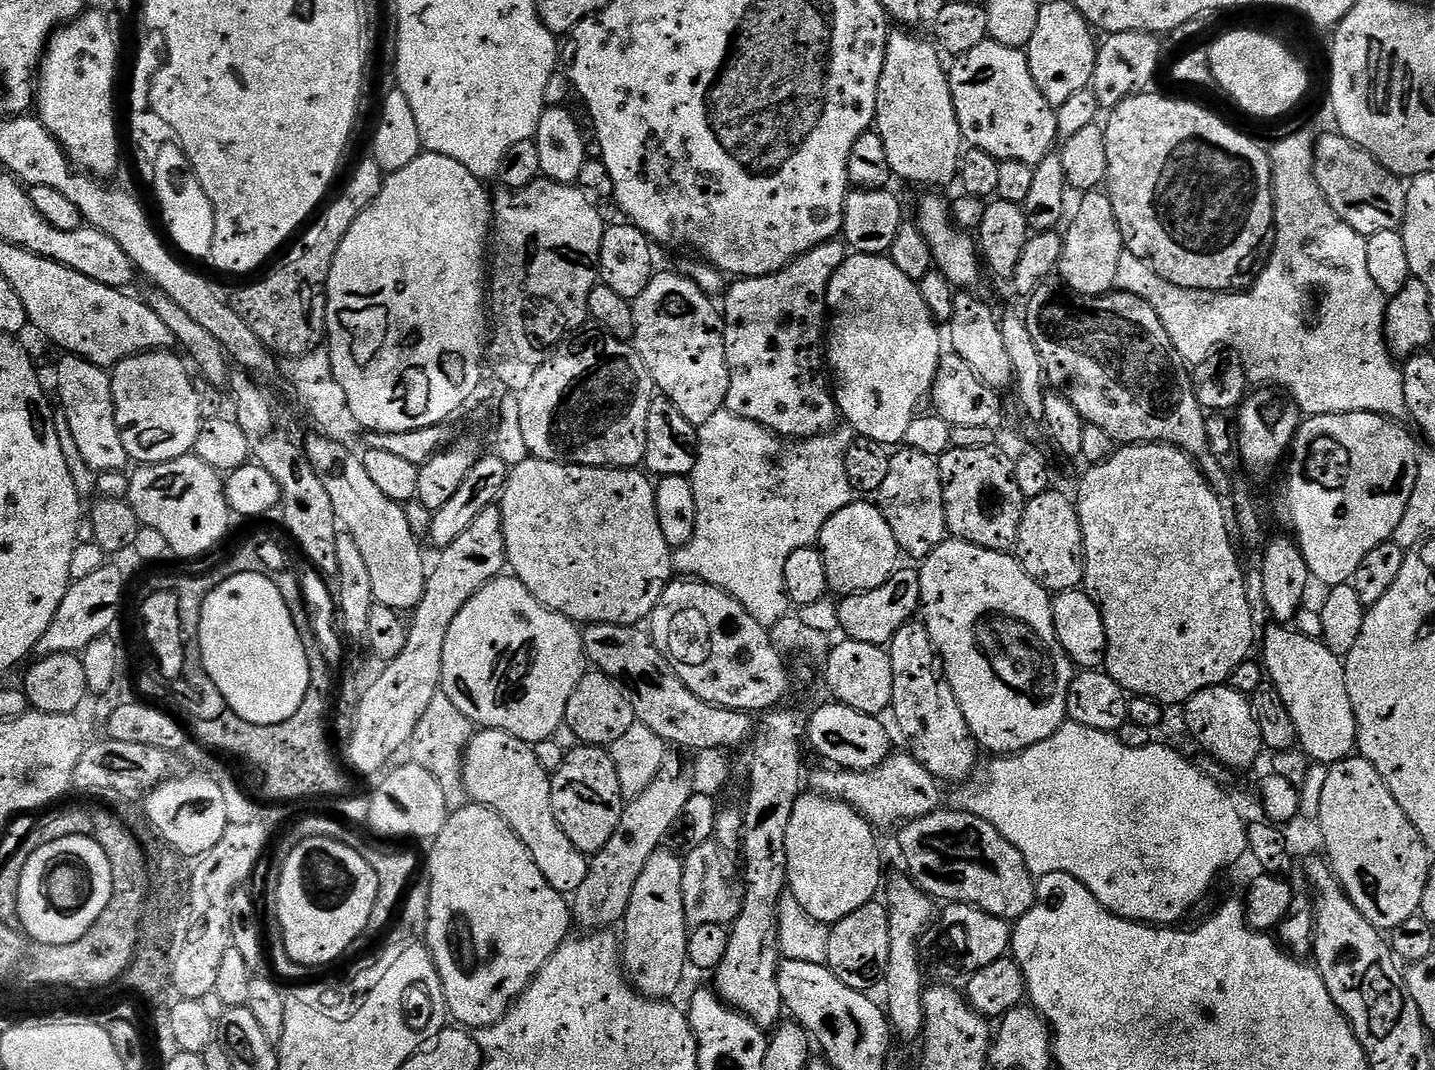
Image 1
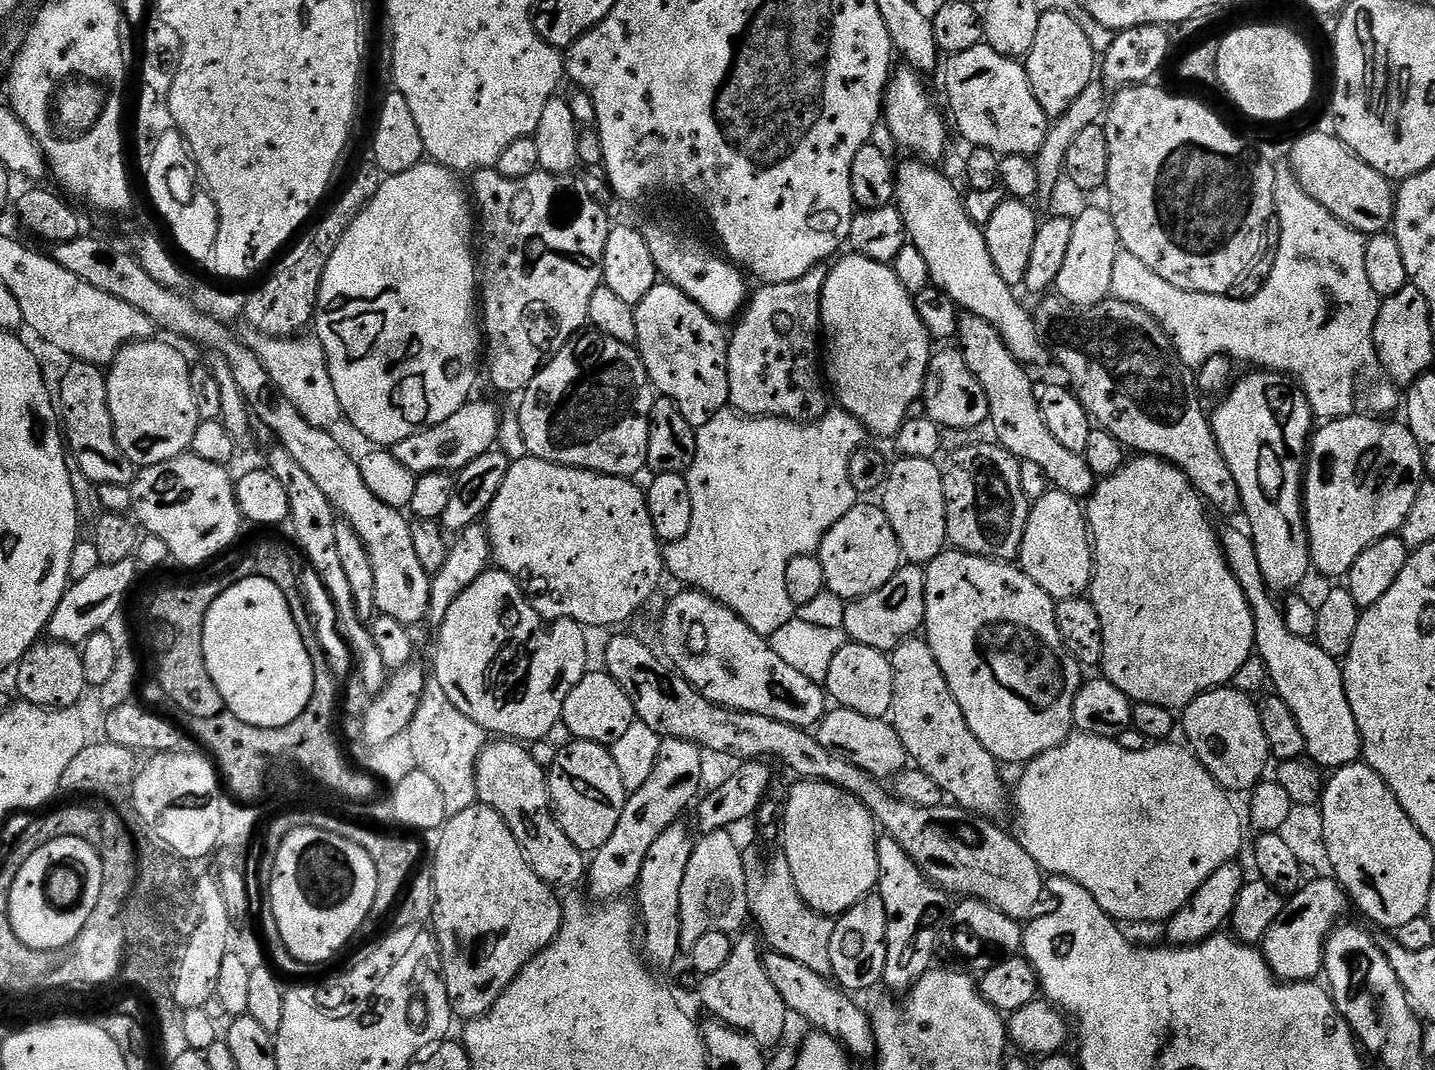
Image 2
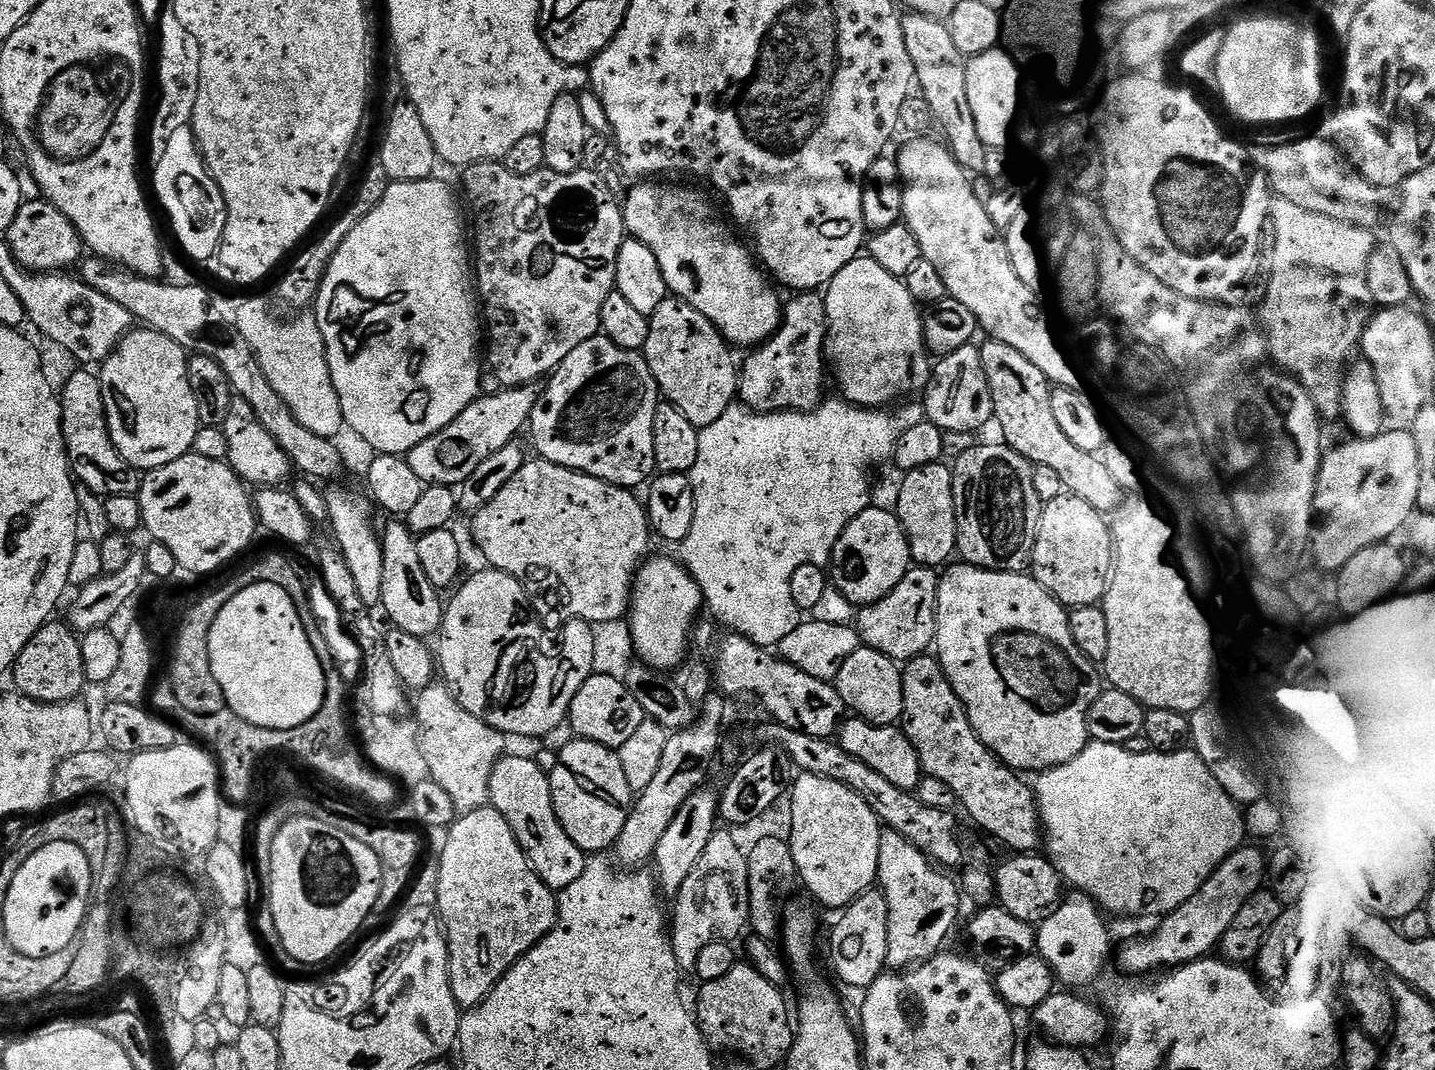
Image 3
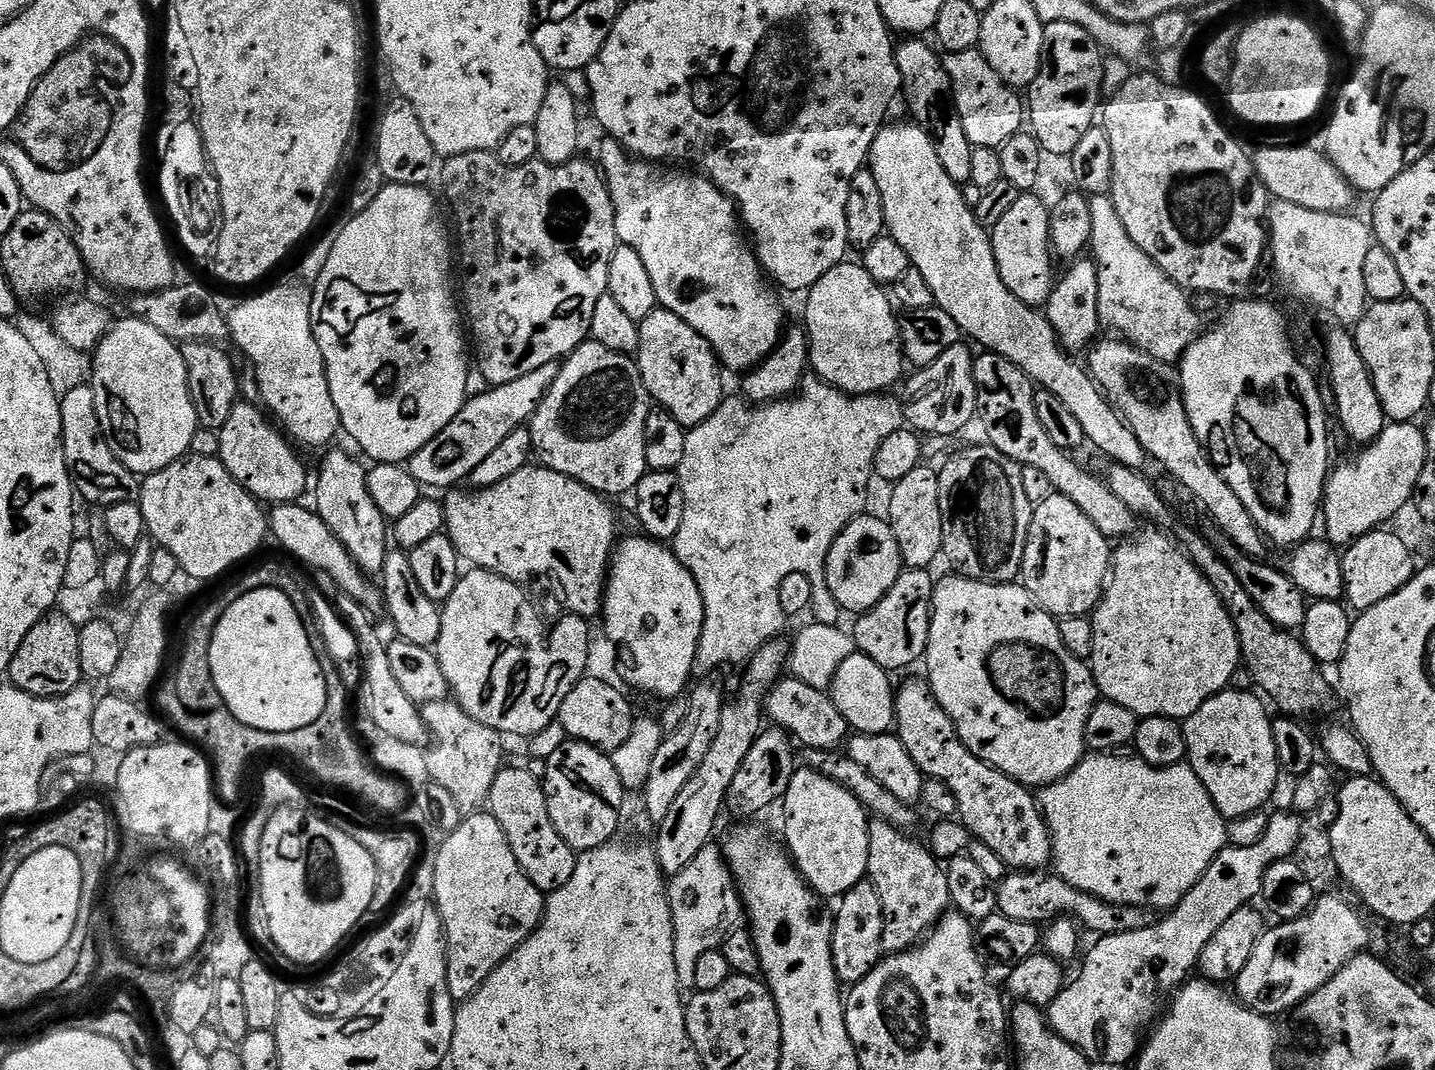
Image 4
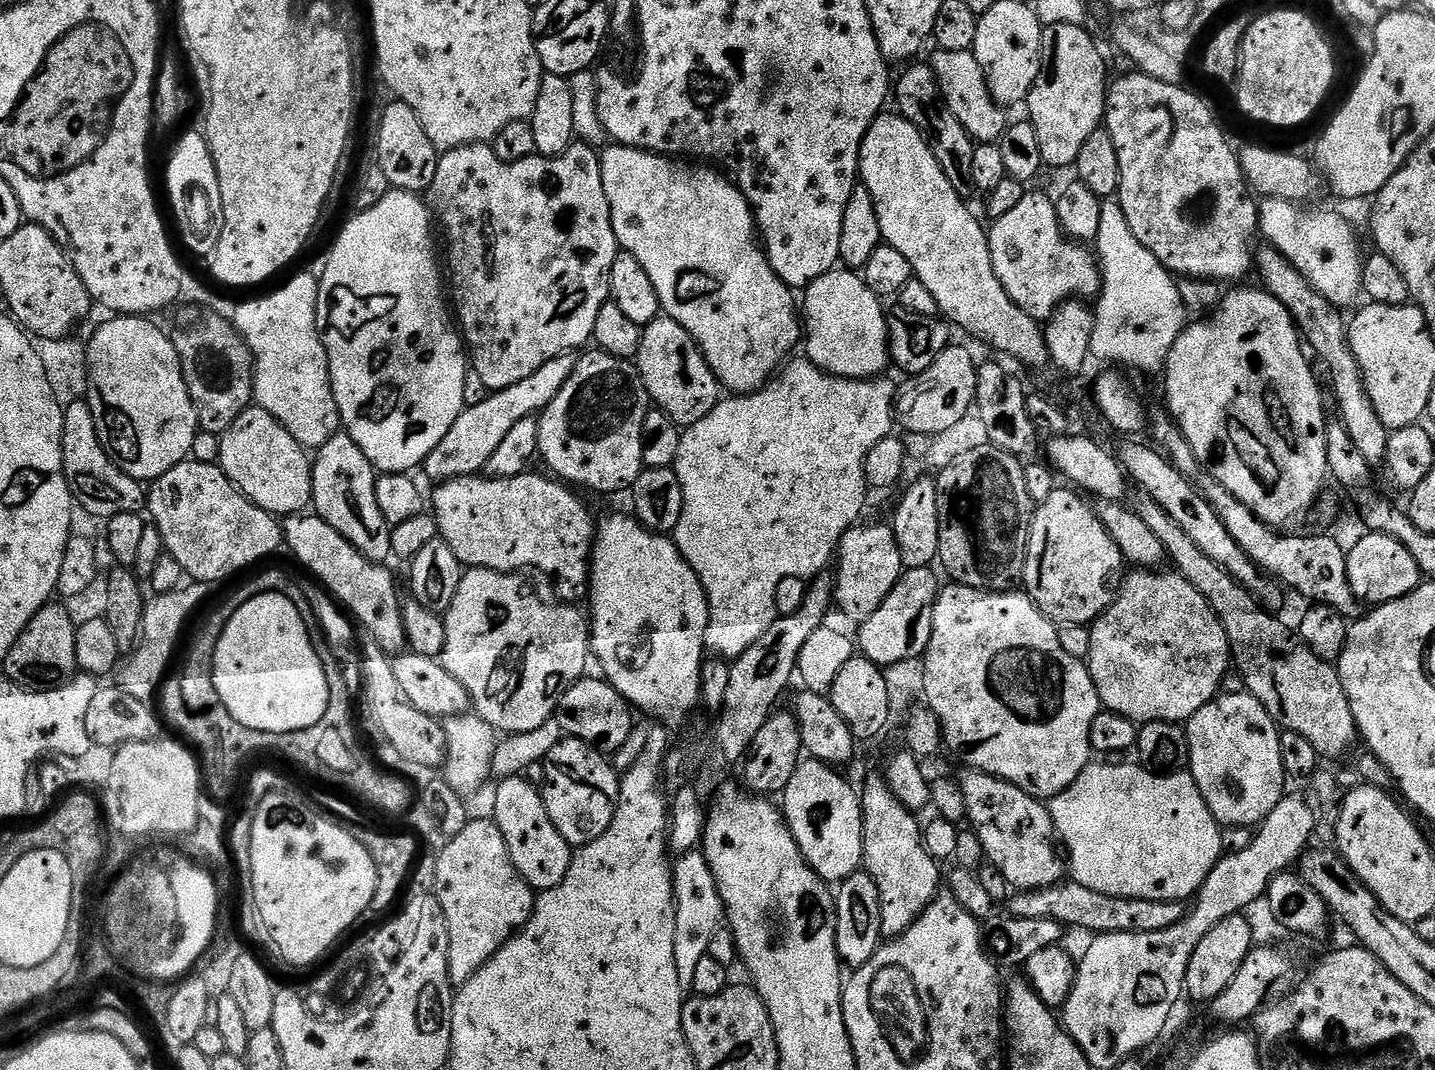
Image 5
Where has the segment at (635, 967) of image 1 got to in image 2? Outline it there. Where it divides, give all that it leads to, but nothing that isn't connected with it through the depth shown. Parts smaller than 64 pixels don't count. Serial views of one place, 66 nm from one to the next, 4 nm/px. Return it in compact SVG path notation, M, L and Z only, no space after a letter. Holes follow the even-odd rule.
M677 822L658 834L654 846L650 846L650 854L646 854L646 862L642 862L642 874L634 889L634 896L640 899L638 916L642 921L642 952L653 965L672 964L676 955L681 955L682 878L686 878L686 866L690 866L693 847L694 835L691 830L684 822Z

